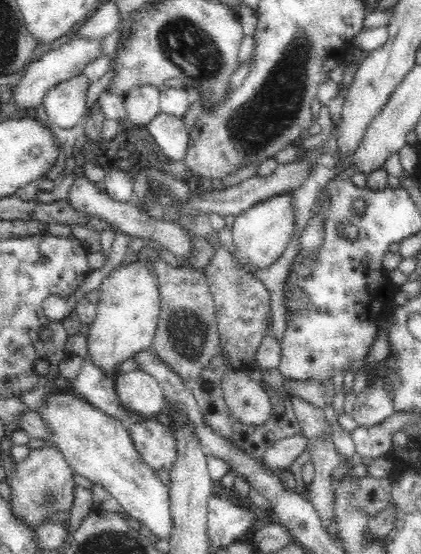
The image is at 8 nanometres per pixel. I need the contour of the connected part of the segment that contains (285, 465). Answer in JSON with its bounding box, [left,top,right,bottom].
[263,433,308,470]

